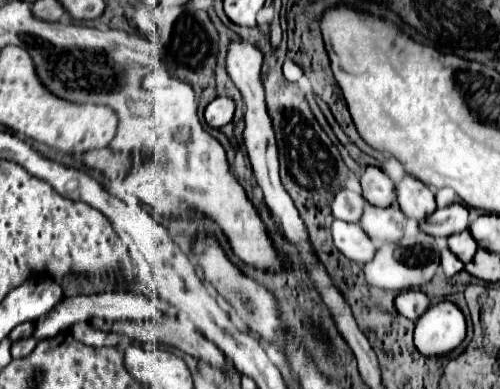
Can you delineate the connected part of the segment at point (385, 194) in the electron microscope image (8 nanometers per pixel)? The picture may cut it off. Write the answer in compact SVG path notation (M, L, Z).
M366 167L360 175L362 197L378 207L388 207L394 203L394 183L378 167Z

